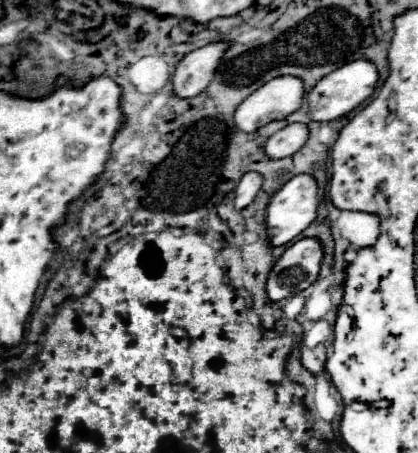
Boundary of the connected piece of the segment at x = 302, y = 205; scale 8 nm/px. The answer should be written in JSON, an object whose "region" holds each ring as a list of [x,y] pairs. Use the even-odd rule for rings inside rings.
{"region":[[[296,175],[288,183],[284,183],[270,199],[266,207],[266,235],[272,247],[290,243],[296,235],[300,235],[314,219],[316,219],[316,181],[310,175]]]}

